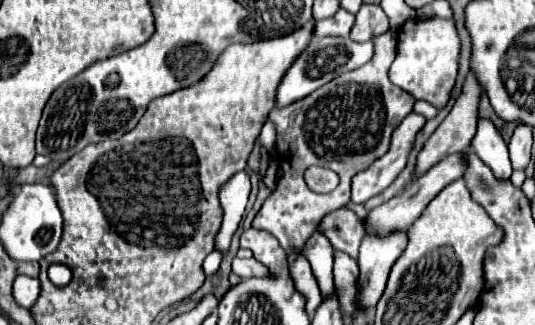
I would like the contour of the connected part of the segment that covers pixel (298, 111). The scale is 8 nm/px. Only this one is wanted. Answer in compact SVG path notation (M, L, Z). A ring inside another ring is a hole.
M386 32L374 38L374 44L376 52L368 64L338 76L298 102L274 108L268 116L278 128L276 150L280 152L284 176L256 214L252 226L278 238L288 254L302 252L306 240L316 232L316 224L328 212L344 208L350 202L352 176L370 168L372 162L388 152L392 130L414 108L416 100L388 80L388 68L396 58L396 36ZM310 166L334 170L340 176L338 188L330 194L312 192L304 182L304 172Z

